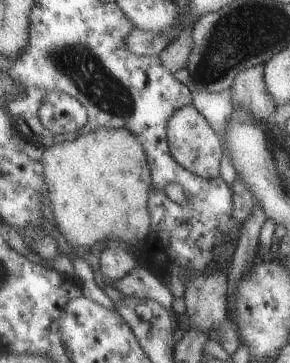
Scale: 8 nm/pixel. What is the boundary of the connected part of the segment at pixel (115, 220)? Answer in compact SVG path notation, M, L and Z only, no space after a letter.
M95 128L72 141L61 142L44 149L41 162L44 165L49 208L55 217L55 227L71 247L88 249L95 243L117 238L130 245L133 239L145 239L149 233L147 197L151 178L143 155L143 145L127 129Z

